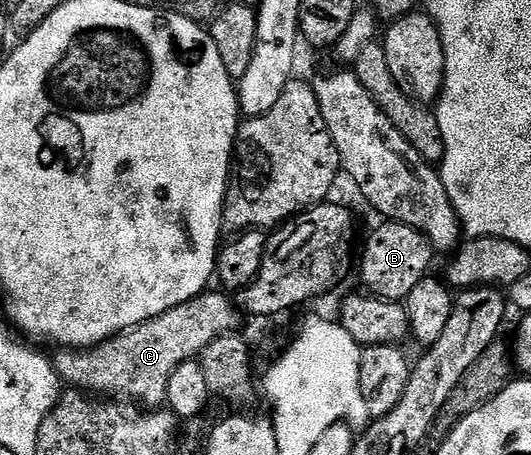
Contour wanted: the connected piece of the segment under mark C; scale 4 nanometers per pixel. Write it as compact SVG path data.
M207 290L140 326L118 333L103 344L81 350L55 351L53 367L62 382L70 383L71 389L101 394L106 398L125 398L130 402L143 400L146 406L157 405L154 404L157 400L162 402L166 399L166 383L176 366L201 357L205 348L216 342L216 338L239 327L239 309L236 304L234 309L230 300L233 299L221 291Z

